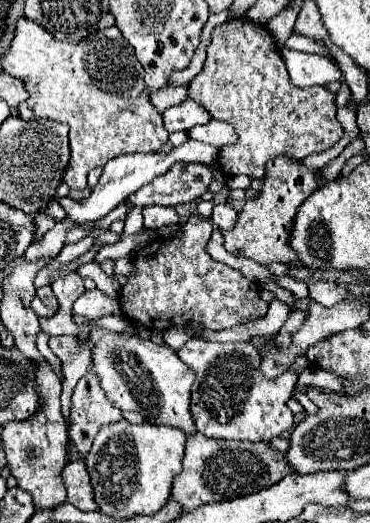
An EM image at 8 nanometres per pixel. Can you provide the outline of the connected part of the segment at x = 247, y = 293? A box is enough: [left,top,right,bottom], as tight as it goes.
[119,216,269,330]

